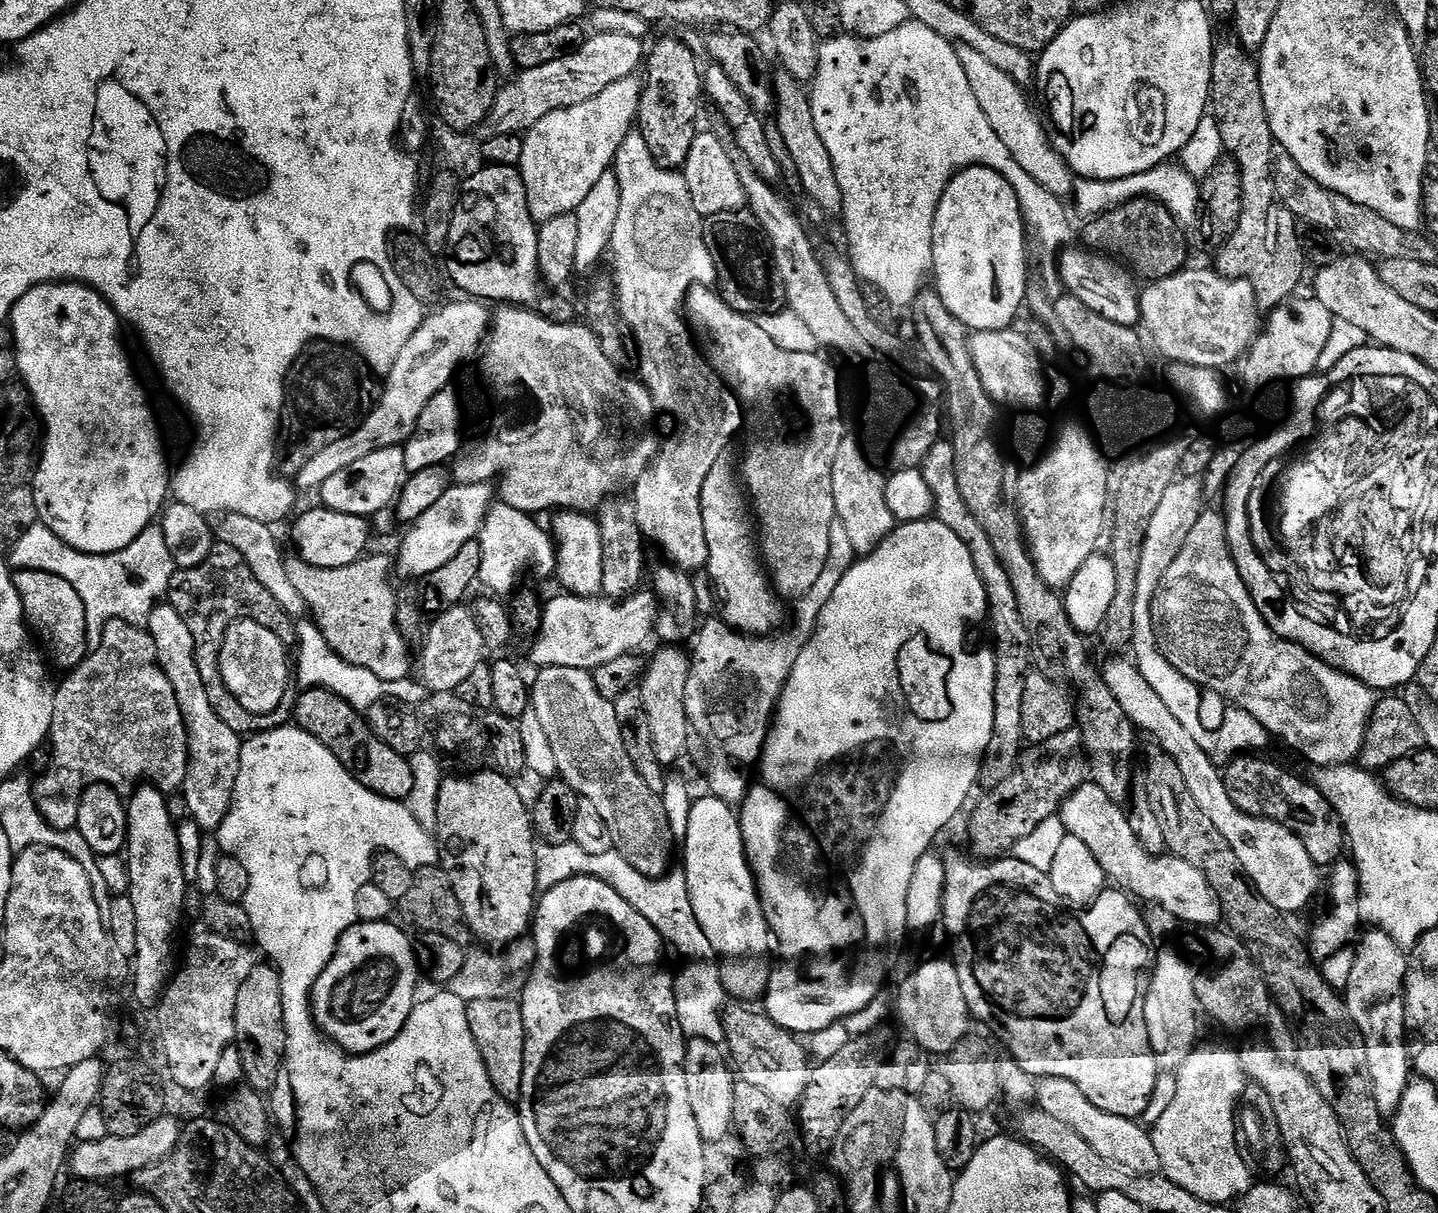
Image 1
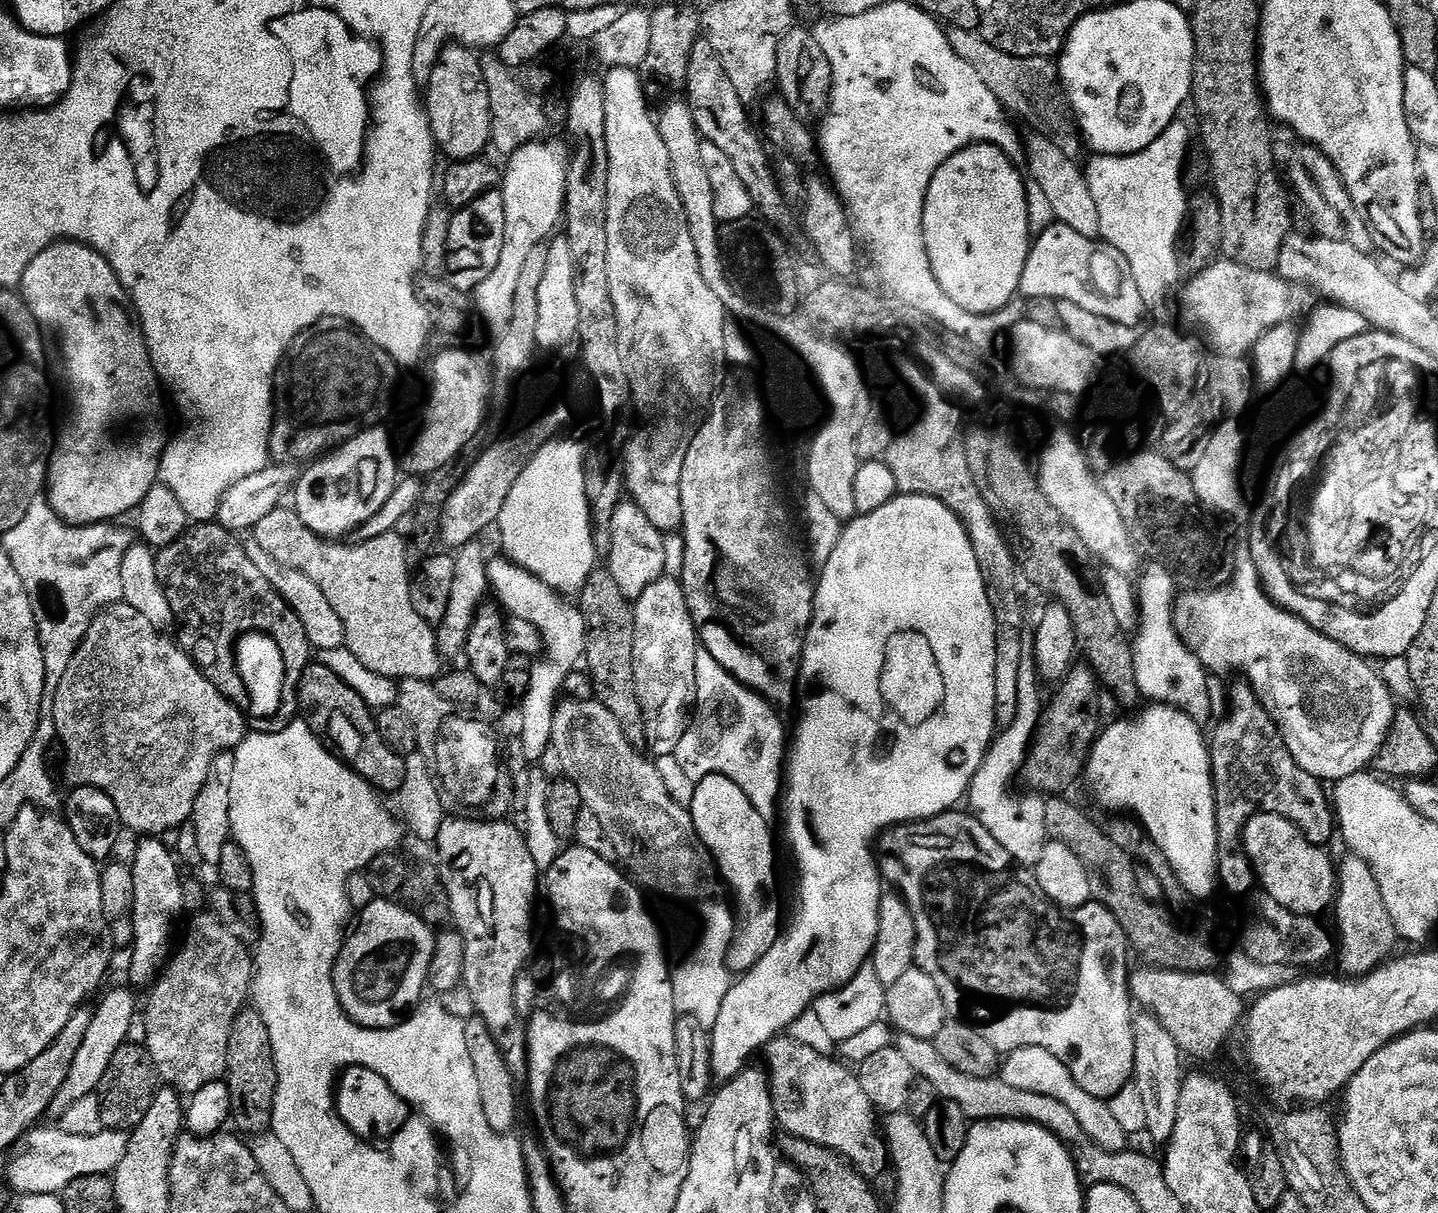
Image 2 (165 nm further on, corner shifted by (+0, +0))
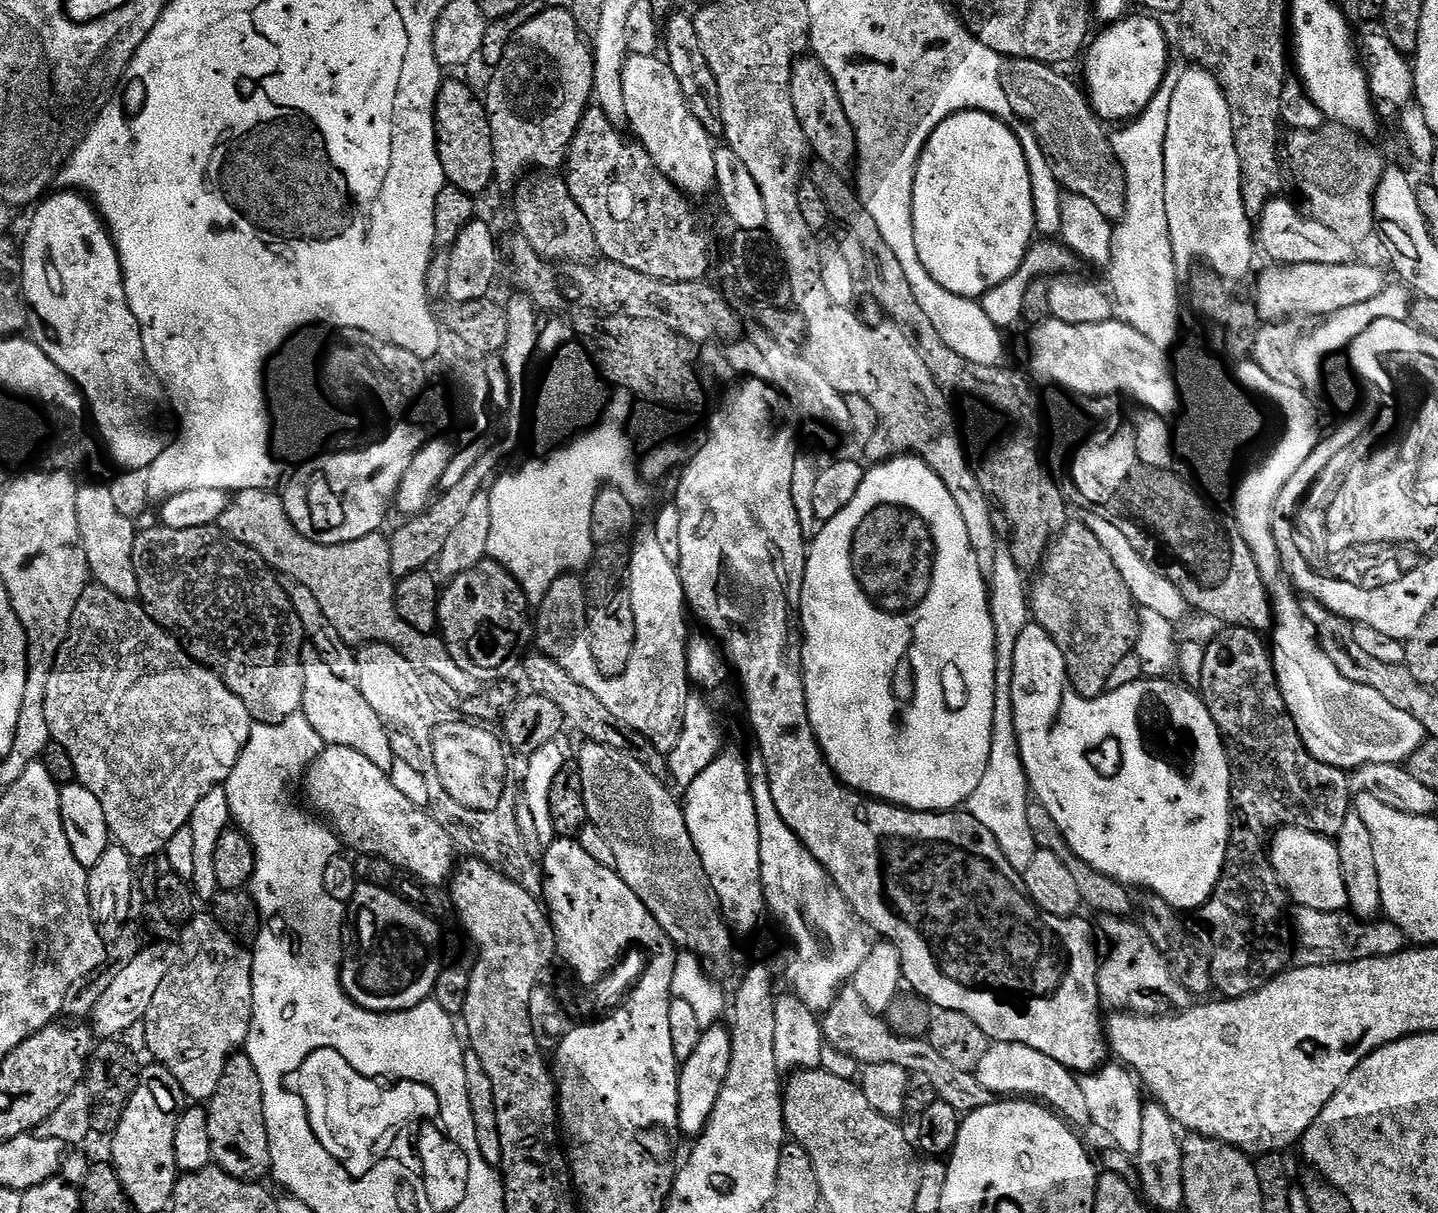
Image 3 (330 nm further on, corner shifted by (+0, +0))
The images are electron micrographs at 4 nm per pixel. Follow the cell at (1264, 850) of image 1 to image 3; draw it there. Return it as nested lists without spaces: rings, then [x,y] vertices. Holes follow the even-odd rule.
[[[1277,828],[1270,836],[1270,868],[1276,871],[1279,887],[1288,893],[1293,905],[1327,912],[1342,912],[1349,907],[1336,842],[1327,835],[1305,828]]]

